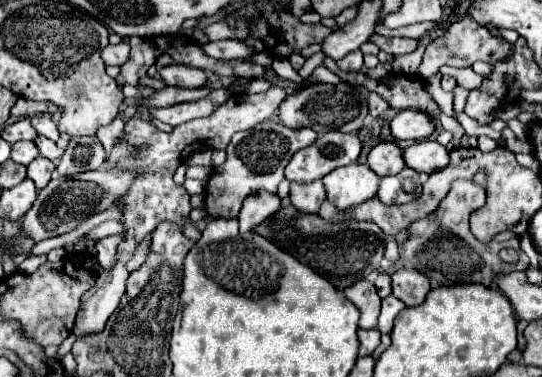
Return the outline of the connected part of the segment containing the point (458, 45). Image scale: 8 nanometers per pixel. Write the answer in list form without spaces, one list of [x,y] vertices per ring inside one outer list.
[[[463,17],[453,21],[441,37],[437,37],[433,43],[429,43],[425,47],[425,55],[423,61],[419,65],[419,75],[421,77],[431,77],[433,73],[439,71],[439,67],[443,65],[451,65],[451,67],[471,67],[475,61],[487,61],[487,63],[497,63],[501,59],[505,59],[505,55],[509,53],[511,45],[507,45],[507,41],[493,37],[487,27],[477,25],[471,17]]]

